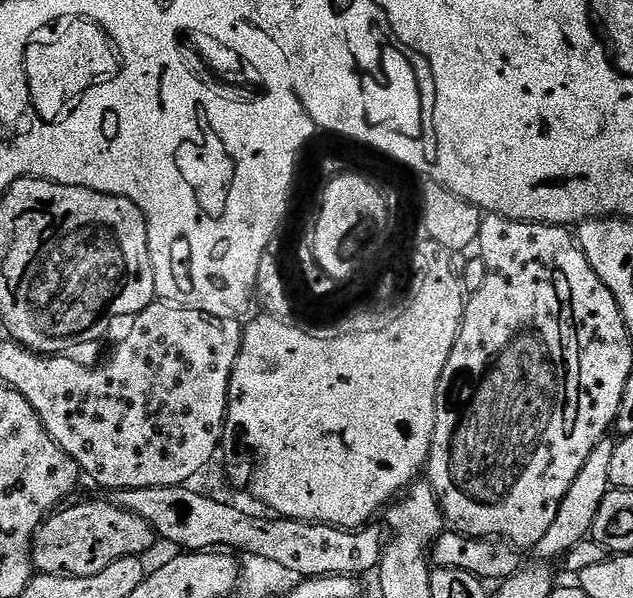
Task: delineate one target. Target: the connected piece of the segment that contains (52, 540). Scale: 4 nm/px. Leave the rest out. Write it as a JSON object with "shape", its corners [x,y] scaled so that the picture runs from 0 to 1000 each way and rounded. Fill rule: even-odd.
{"shape":[[[141,836],[136,843],[114,843],[85,855],[58,886],[58,898],[52,903],[52,948],[60,958],[148,963],[175,946],[175,940],[196,930],[227,926],[243,910],[245,891],[240,880],[182,839],[172,838],[171,843],[166,836]]]}

